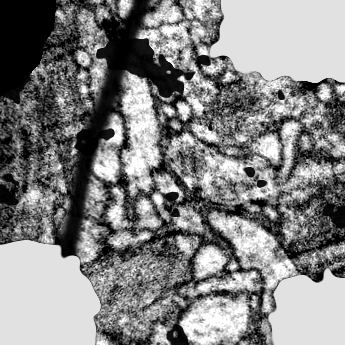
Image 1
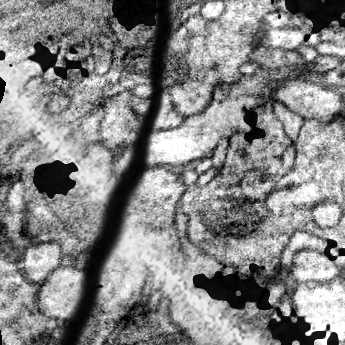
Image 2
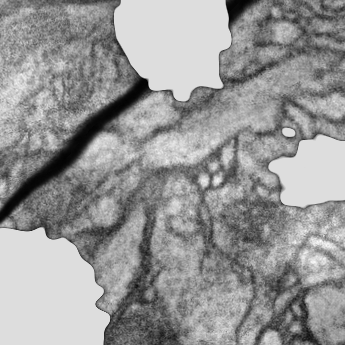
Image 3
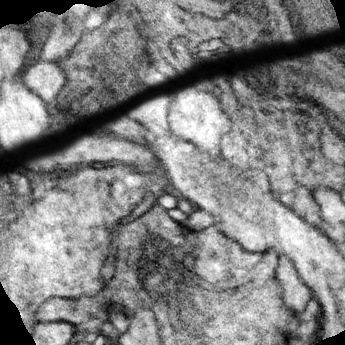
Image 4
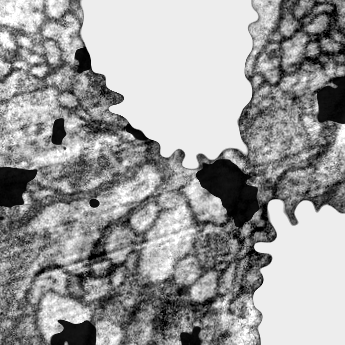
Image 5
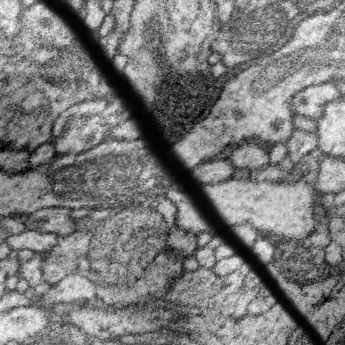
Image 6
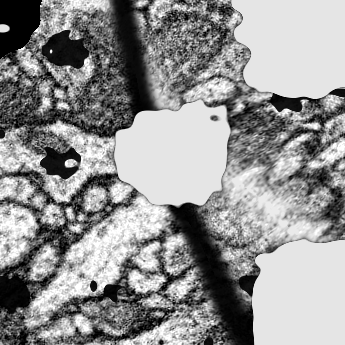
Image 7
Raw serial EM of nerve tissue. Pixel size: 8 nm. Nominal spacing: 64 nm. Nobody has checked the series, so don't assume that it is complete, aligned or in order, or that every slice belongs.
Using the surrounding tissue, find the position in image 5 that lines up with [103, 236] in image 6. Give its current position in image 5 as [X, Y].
[271, 115]

